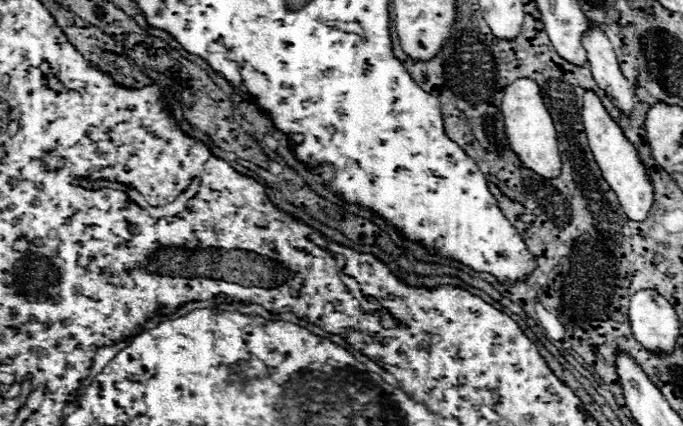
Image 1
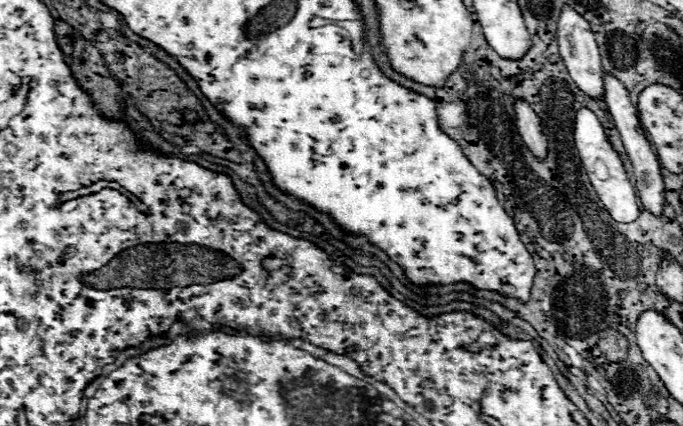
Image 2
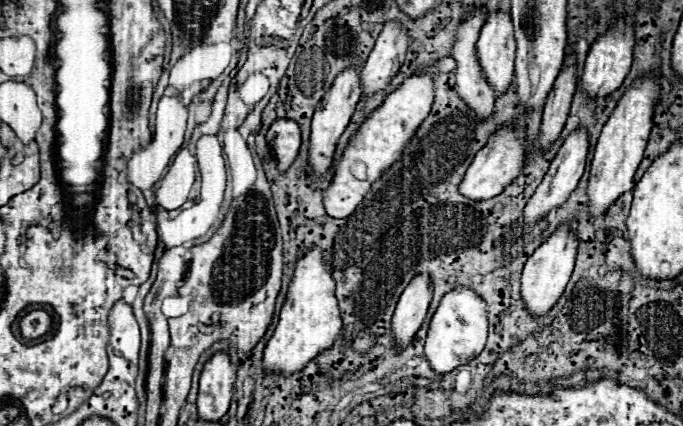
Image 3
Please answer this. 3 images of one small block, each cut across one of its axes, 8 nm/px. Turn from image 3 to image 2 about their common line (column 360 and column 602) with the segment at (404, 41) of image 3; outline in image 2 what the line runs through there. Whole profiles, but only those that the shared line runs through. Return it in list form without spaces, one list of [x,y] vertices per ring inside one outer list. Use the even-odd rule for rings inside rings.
[[[602,72],[602,80],[604,80],[604,102],[614,118],[614,124],[622,136],[622,142],[624,142],[624,148],[630,156],[630,162],[632,162],[632,168],[634,168],[634,178],[636,178],[636,190],[640,192],[640,200],[642,200],[642,206],[648,208],[652,214],[660,214],[662,212],[662,206],[666,204],[664,200],[664,184],[662,184],[662,174],[660,174],[660,162],[652,150],[652,144],[646,140],[646,134],[644,134],[644,128],[640,124],[640,118],[638,118],[638,112],[636,112],[636,106],[632,104],[632,98],[630,98],[630,92],[626,90],[626,86],[612,74],[608,72]]]

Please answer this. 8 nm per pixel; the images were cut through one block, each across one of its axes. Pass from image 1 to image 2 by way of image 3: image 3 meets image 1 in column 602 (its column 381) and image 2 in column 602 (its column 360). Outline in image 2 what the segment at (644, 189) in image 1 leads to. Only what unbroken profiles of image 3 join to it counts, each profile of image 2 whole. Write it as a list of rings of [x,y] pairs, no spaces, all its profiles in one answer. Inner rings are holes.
[[[580,108],[576,112],[576,128],[574,128],[574,140],[576,140],[576,148],[580,152],[582,164],[588,172],[588,178],[594,186],[594,190],[598,192],[600,200],[604,202],[606,210],[610,212],[610,216],[618,222],[634,222],[640,216],[640,208],[636,202],[636,192],[634,192],[634,184],[630,182],[626,168],[618,156],[618,152],[612,148],[606,130],[602,126],[602,122],[598,120],[598,116],[588,110],[588,108]]]

